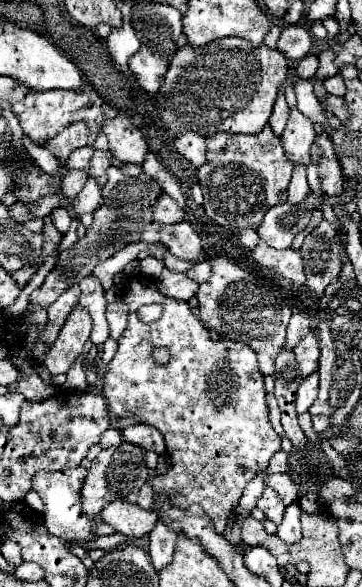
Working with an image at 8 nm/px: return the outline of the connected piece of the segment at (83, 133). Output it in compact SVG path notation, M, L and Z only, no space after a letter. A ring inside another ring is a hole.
M75 121L67 125L59 135L47 139L45 149L51 151L61 161L61 165L65 165L75 149L87 145L87 137L89 137L89 125L85 121Z

